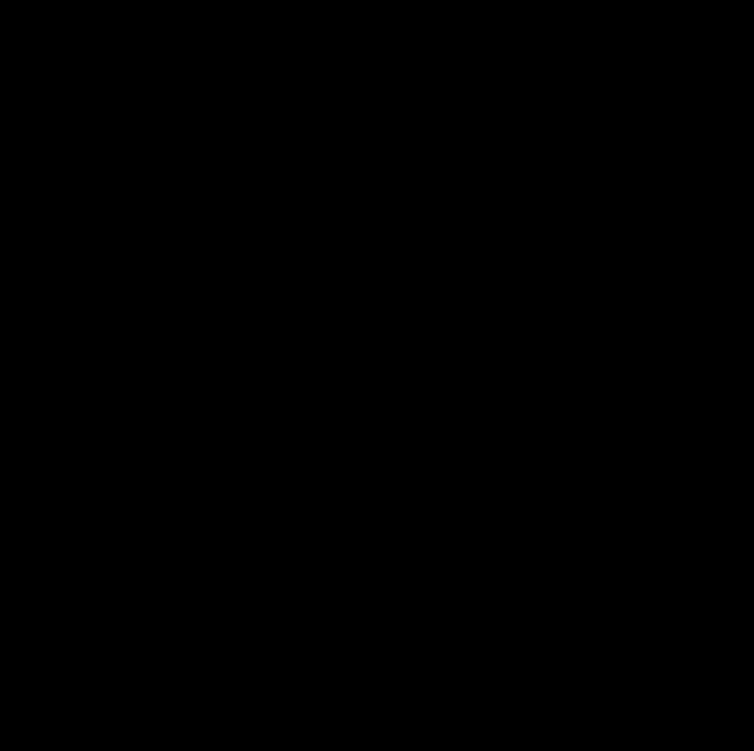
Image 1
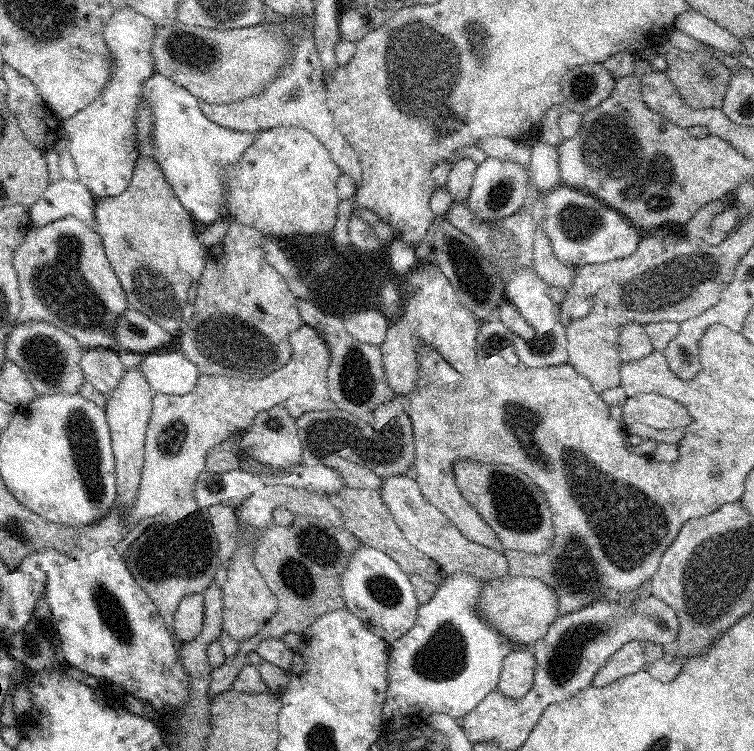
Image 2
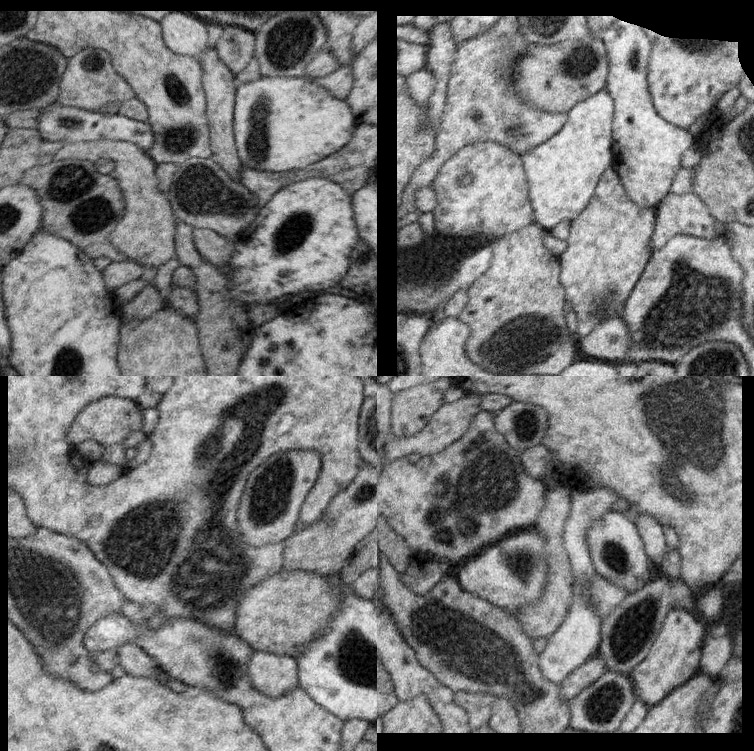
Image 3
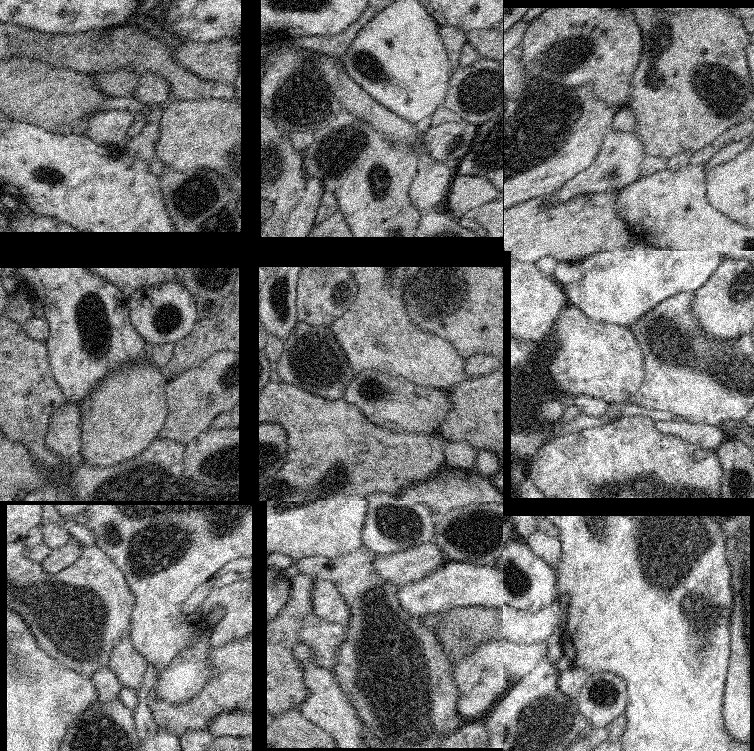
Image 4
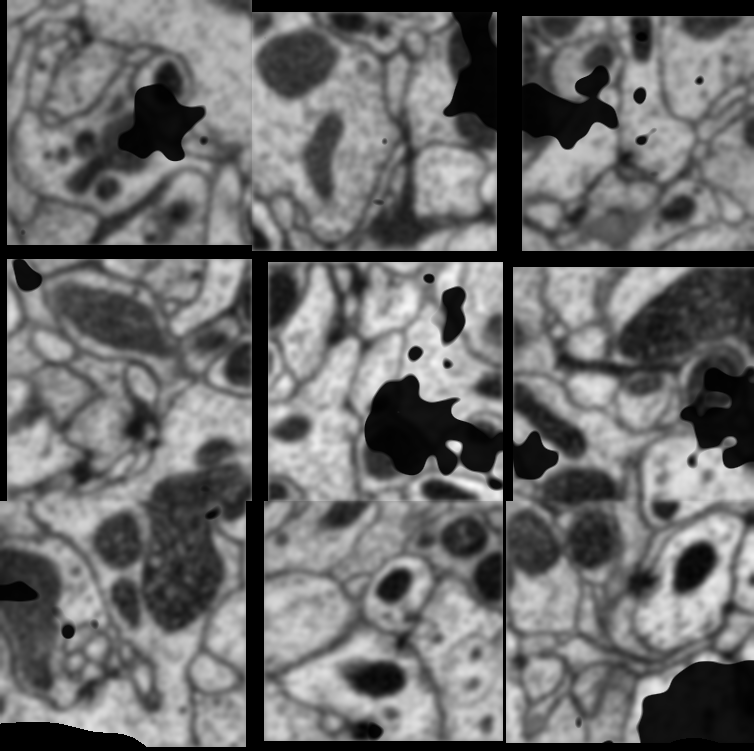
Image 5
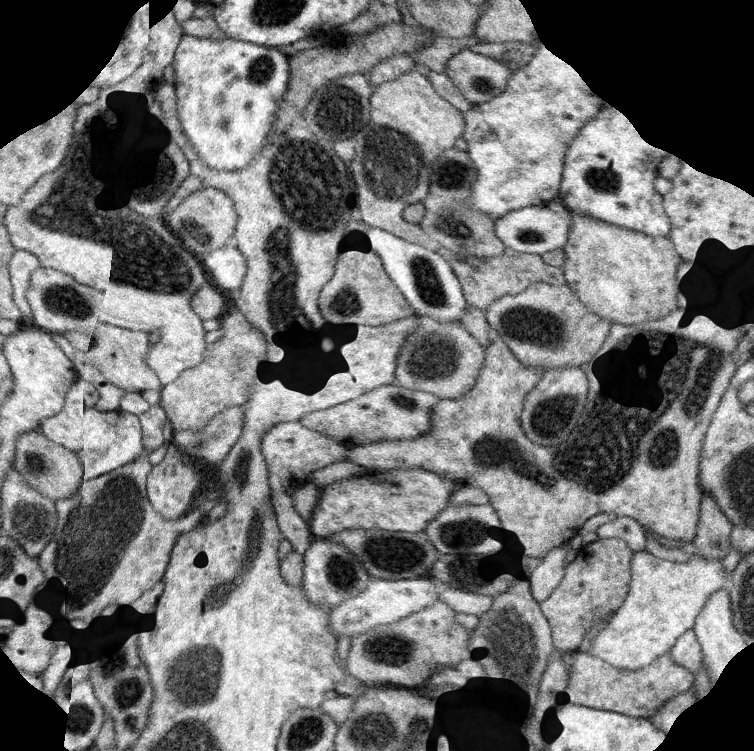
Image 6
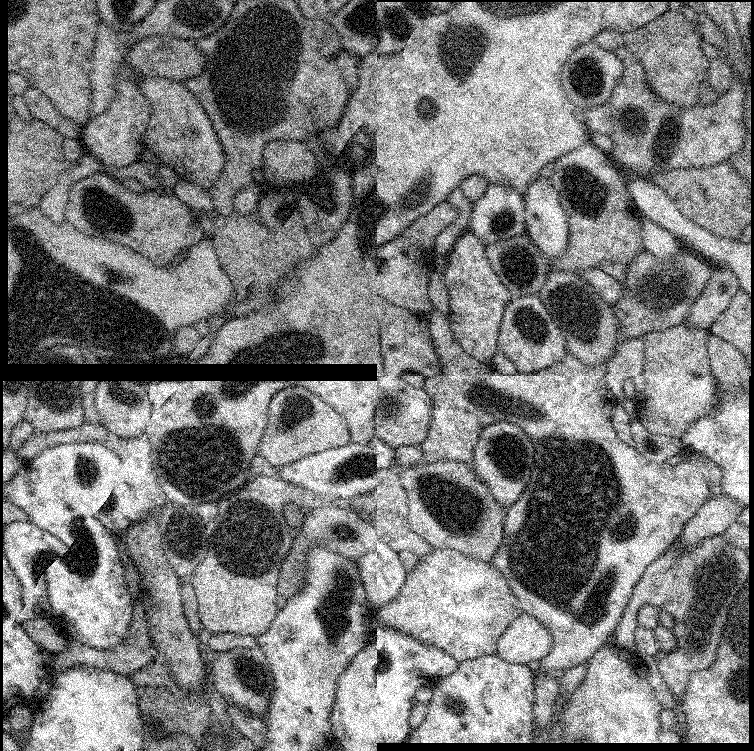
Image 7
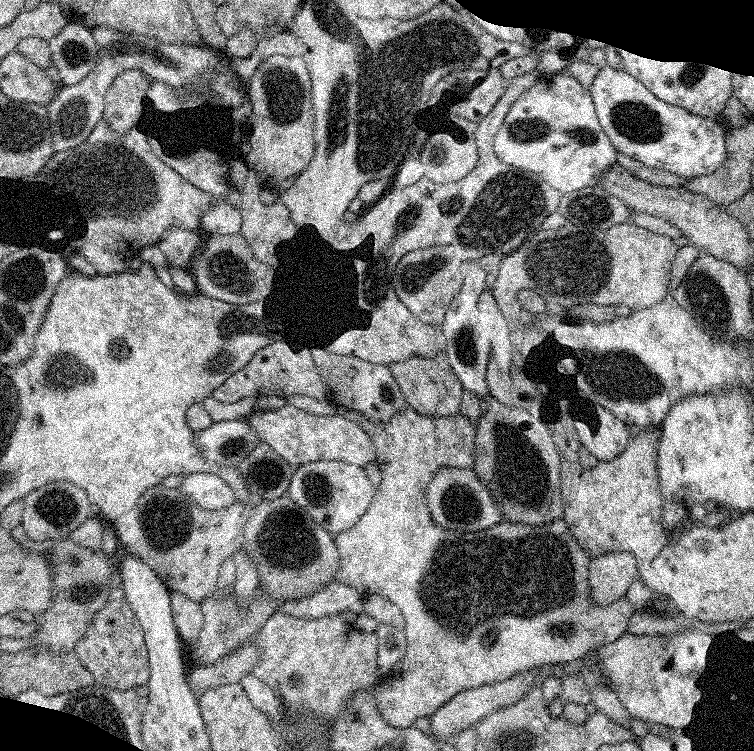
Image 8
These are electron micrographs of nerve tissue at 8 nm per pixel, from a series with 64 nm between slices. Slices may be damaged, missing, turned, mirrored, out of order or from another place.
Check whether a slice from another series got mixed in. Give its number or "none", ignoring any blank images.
none

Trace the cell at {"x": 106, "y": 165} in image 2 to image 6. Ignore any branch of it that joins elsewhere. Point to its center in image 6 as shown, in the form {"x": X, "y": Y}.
{"x": 42, "y": 367}

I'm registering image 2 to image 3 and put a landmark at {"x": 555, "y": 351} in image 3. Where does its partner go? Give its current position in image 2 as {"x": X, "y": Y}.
{"x": 198, "y": 348}

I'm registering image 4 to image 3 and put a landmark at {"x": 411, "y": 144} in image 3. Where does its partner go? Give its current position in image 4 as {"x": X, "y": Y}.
{"x": 645, "y": 431}

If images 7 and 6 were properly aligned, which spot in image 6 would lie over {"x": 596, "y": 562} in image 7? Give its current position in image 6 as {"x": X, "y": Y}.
{"x": 675, "y": 401}

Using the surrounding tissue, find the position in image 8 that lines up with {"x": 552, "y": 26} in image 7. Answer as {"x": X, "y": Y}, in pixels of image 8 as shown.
{"x": 16, "y": 464}

